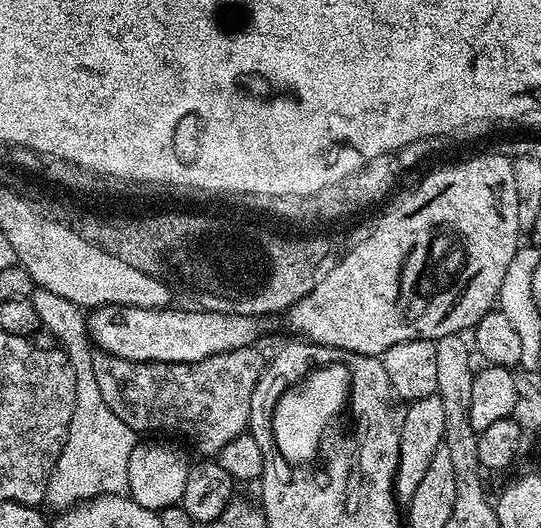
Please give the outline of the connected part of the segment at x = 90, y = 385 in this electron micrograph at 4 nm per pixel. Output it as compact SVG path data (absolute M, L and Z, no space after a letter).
M36 288L30 299L34 310L38 310L43 331L48 331L54 339L65 344L63 347L76 375L74 414L70 418L70 430L62 446L62 454L50 474L47 503L52 503L56 510L63 510L96 496L124 496L128 491L130 454L138 443L138 433L126 426L126 422L122 422L106 402L102 402L102 393L94 380L94 352L90 347L85 313L74 302L60 298L58 294L50 294L50 290L45 288Z

